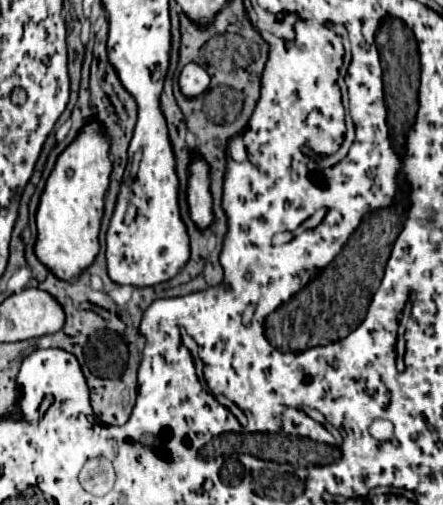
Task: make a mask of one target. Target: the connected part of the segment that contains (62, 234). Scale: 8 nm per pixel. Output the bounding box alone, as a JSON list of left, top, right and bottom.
[35,123,111,279]

